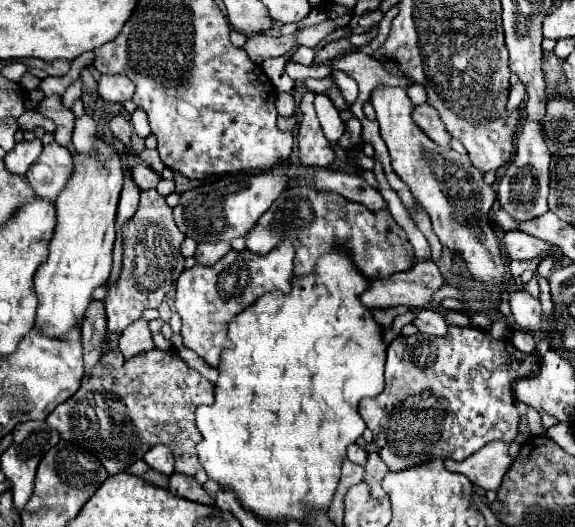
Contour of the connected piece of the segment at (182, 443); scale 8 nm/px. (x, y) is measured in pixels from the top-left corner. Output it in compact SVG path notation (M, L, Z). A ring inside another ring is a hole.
M152 349L134 355L130 361L124 363L122 369L108 371L102 365L96 365L92 369L92 377L84 377L80 389L68 401L58 405L46 417L46 423L52 425L52 429L56 429L64 441L78 443L86 451L96 455L110 475L128 469L134 461L140 461L150 447L158 443L172 447L176 457L174 465L176 473L196 475L196 471L200 469L196 445L200 443L202 437L194 425L194 411L198 405L210 405L212 399L214 399L214 385L204 377L200 377L194 369L190 369L174 349L168 351Z

